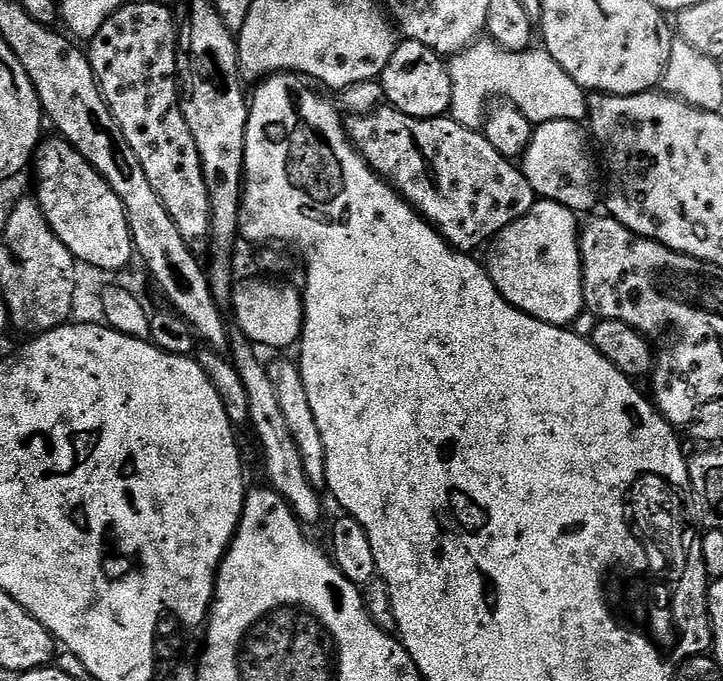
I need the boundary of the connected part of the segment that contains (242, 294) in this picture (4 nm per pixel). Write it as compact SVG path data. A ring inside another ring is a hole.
M252 278L233 287L230 307L233 308L241 335L256 346L268 348L292 347L303 331L303 297L296 287L272 282L270 278Z

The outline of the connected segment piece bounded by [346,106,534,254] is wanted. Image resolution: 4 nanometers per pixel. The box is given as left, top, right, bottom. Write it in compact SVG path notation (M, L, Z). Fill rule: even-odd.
M391 106L383 107L365 116L347 117L348 139L373 172L399 192L451 247L465 254L471 253L471 248L478 247L480 243L483 245L534 207L534 193L523 171L519 167L512 168L513 161L498 154L483 131L467 128L448 114L435 116L425 122L422 118L410 118Z

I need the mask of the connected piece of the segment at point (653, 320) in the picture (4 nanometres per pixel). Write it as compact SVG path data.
M600 214L597 220L583 225L578 236L580 270L584 281L584 306L600 320L617 320L641 334L672 330L672 256L676 253L656 240L647 240L631 232L619 220Z

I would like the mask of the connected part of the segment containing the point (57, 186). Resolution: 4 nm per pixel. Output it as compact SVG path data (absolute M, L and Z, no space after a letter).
M63 138L41 143L35 157L36 192L46 222L53 234L70 250L81 265L116 272L134 260L132 235L128 229L126 210L112 187L97 174Z

